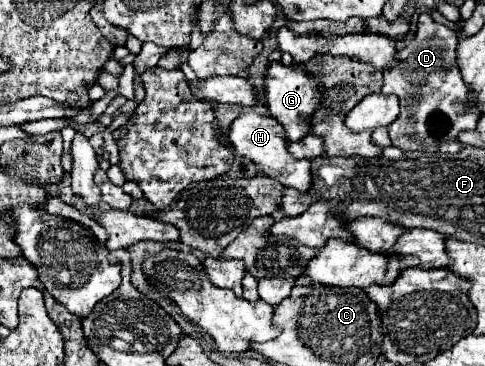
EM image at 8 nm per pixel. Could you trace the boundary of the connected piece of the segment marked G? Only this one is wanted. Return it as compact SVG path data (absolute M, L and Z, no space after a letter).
M271 62L267 66L267 72L263 76L263 96L267 100L269 114L285 128L287 138L291 142L297 142L305 134L309 134L309 116L319 108L321 96L317 90L317 82L309 76L305 76L303 70L287 68L281 62Z

